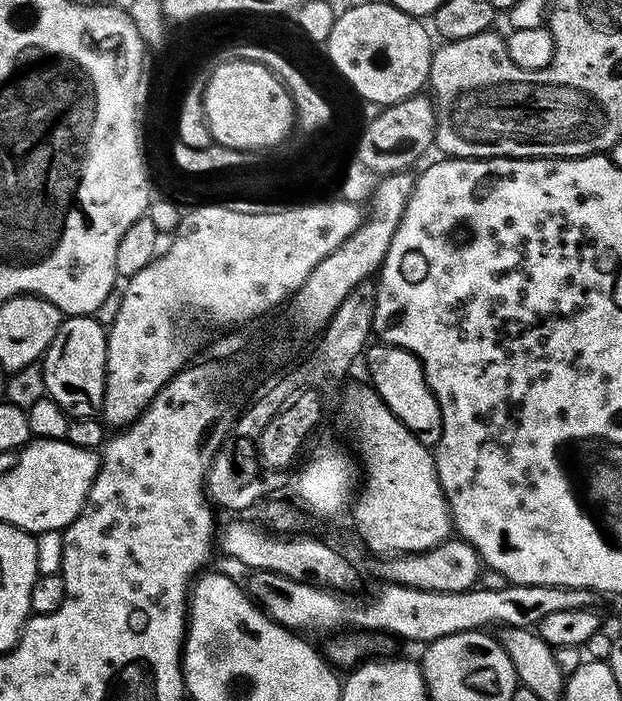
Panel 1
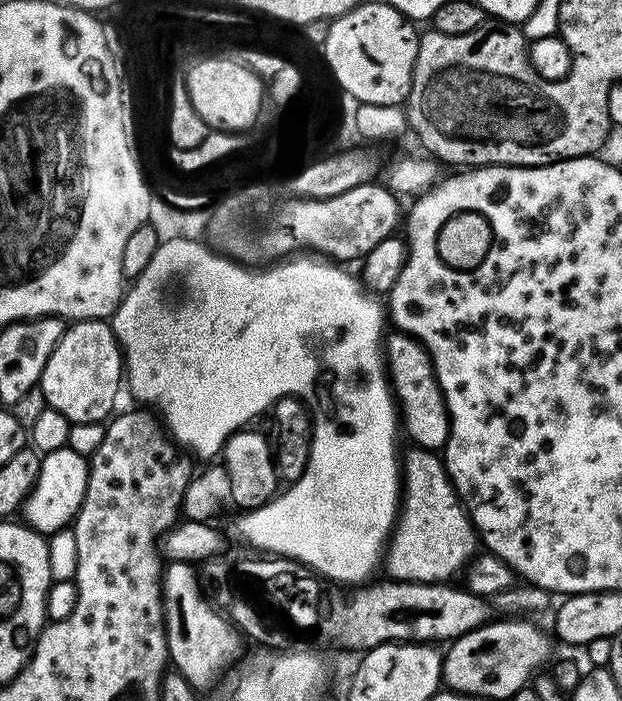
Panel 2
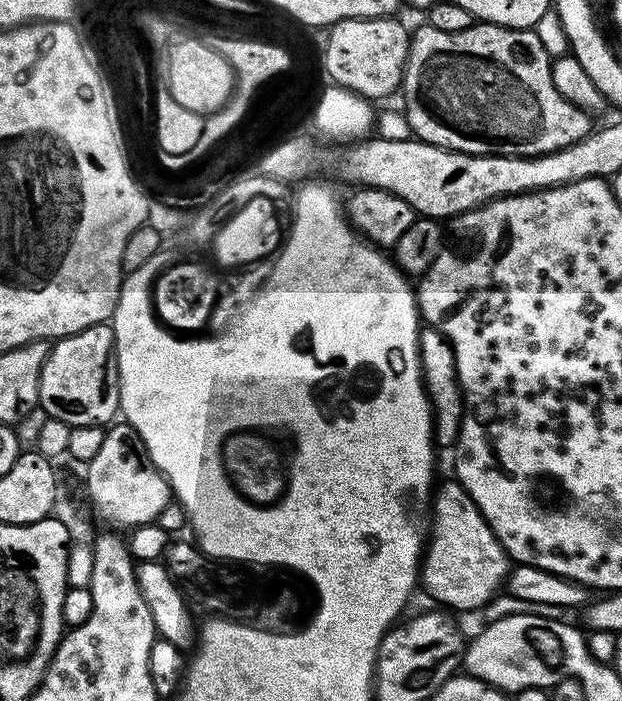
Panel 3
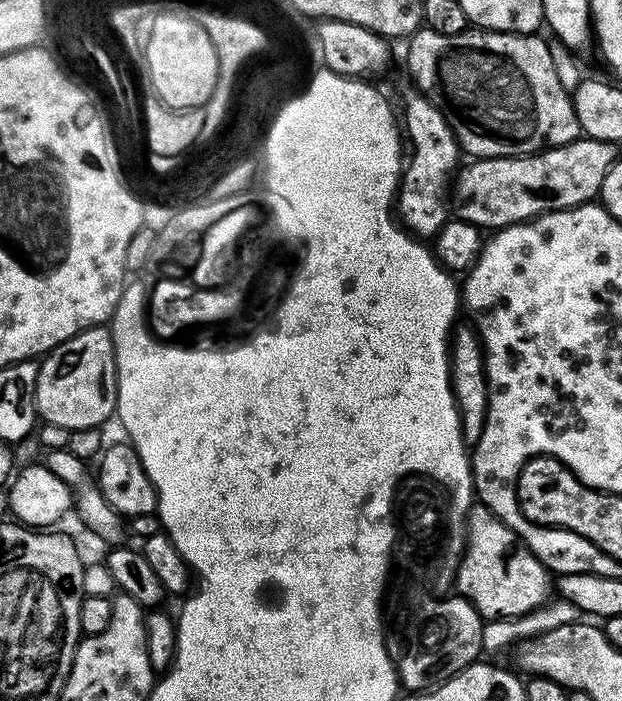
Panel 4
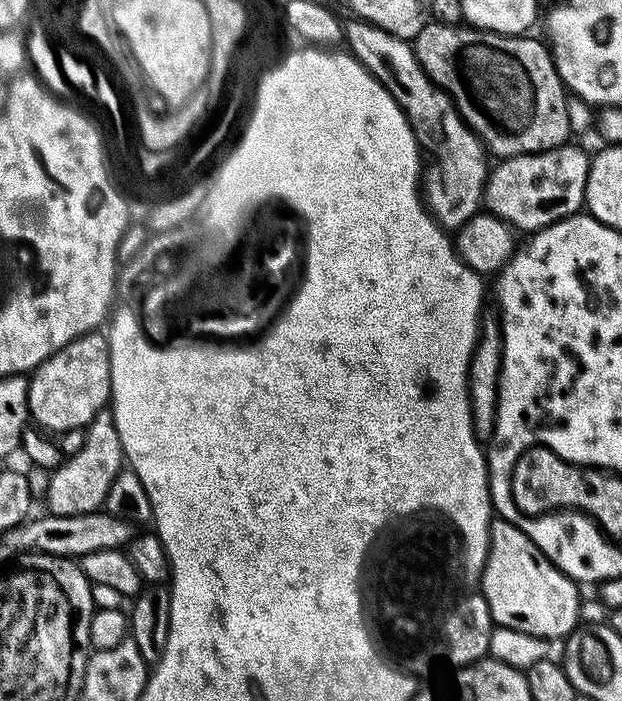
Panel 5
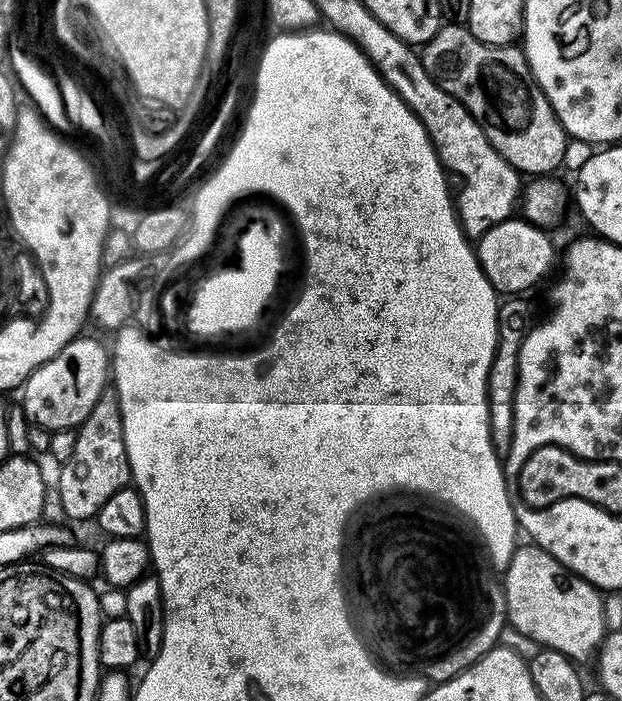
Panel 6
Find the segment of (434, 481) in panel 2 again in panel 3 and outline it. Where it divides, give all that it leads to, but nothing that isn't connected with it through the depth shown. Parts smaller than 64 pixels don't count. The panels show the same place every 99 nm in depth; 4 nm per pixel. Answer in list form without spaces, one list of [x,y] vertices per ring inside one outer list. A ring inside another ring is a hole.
[[[449,478],[437,490],[436,501],[432,504],[432,541],[428,544],[428,553],[422,556],[422,584],[424,580],[425,590],[440,603],[437,605],[457,608],[460,612],[472,612],[475,608],[482,607],[505,583],[506,568],[500,565],[500,556],[502,557],[500,541],[493,534],[492,527],[460,481]]]

